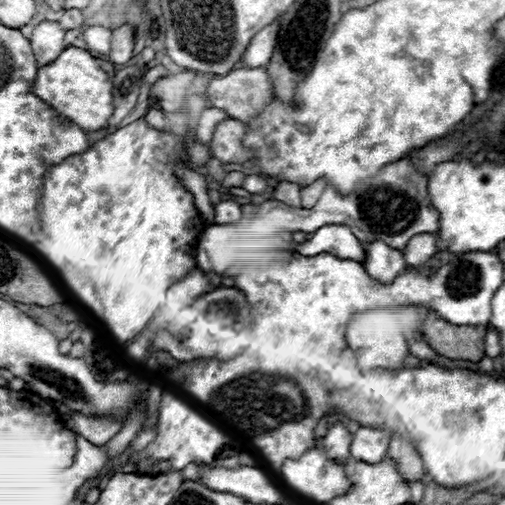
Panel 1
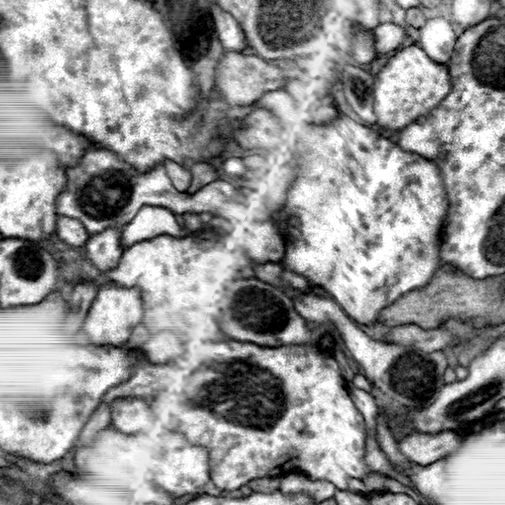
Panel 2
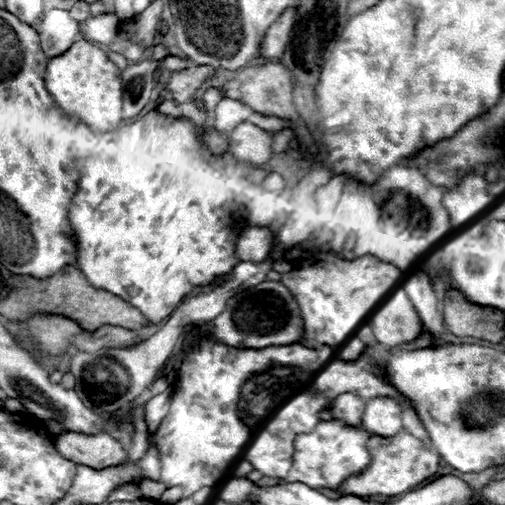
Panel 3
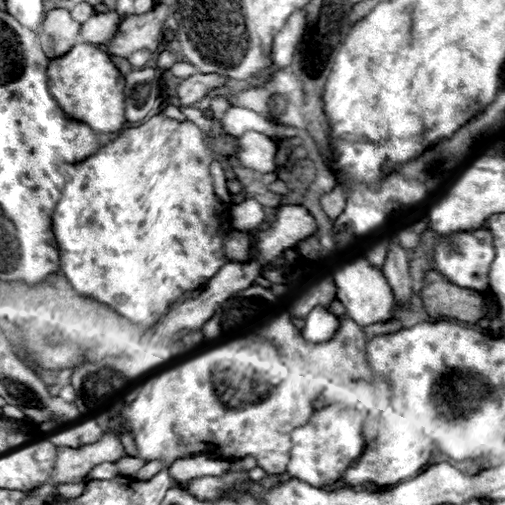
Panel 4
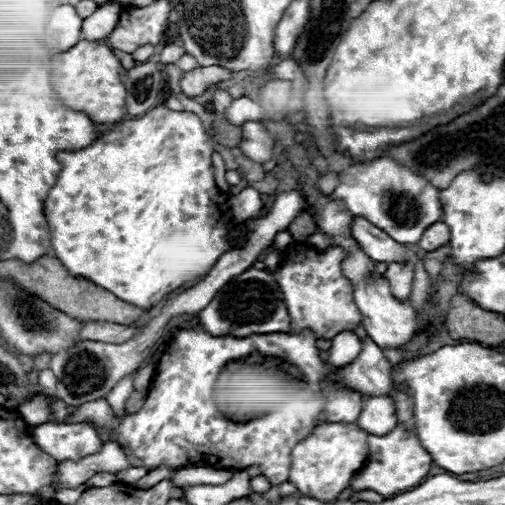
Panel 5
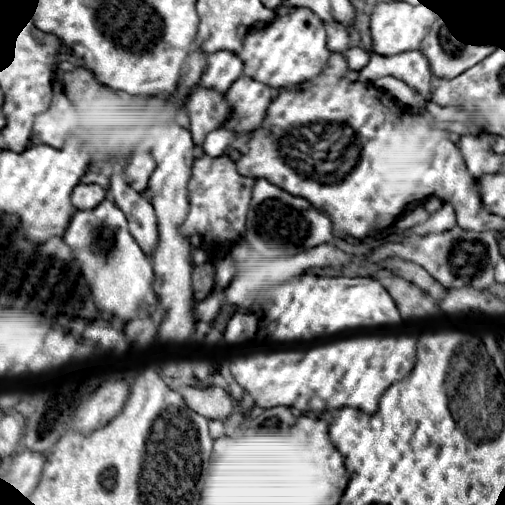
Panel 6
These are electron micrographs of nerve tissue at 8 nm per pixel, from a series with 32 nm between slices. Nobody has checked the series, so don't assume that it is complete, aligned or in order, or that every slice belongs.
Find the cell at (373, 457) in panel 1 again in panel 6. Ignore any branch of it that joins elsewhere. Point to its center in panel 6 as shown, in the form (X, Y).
(221, 69)

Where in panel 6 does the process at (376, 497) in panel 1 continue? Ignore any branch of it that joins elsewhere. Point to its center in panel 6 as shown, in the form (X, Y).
(226, 13)

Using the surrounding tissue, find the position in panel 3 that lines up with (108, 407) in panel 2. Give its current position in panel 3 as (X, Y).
(404, 412)

